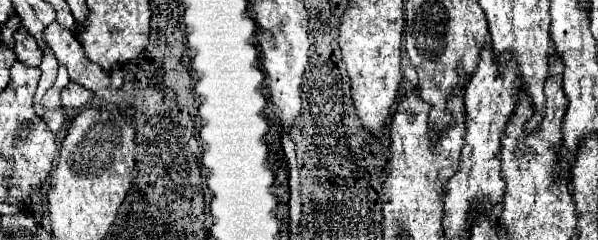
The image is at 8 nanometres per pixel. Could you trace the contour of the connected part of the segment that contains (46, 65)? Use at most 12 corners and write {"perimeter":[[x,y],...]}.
{"perimeter":[[44,52],[42,78],[34,96],[34,110],[44,114],[40,100],[54,84],[58,62],[52,52]]}

